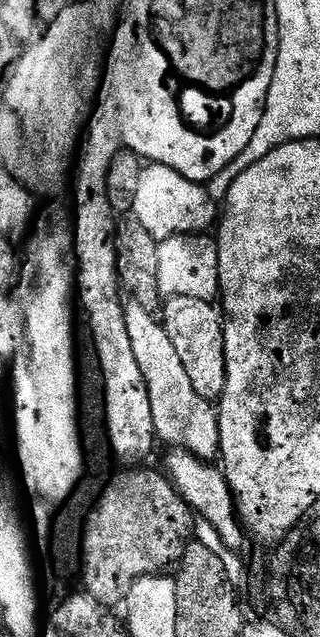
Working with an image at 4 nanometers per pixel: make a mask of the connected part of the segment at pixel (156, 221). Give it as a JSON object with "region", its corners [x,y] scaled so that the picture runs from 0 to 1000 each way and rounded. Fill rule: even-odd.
{"region":[[[484,259],[463,273],[463,320],[444,349],[453,361],[494,377],[569,374],[641,366],[681,339],[681,323],[634,287],[591,283],[522,261]]]}

